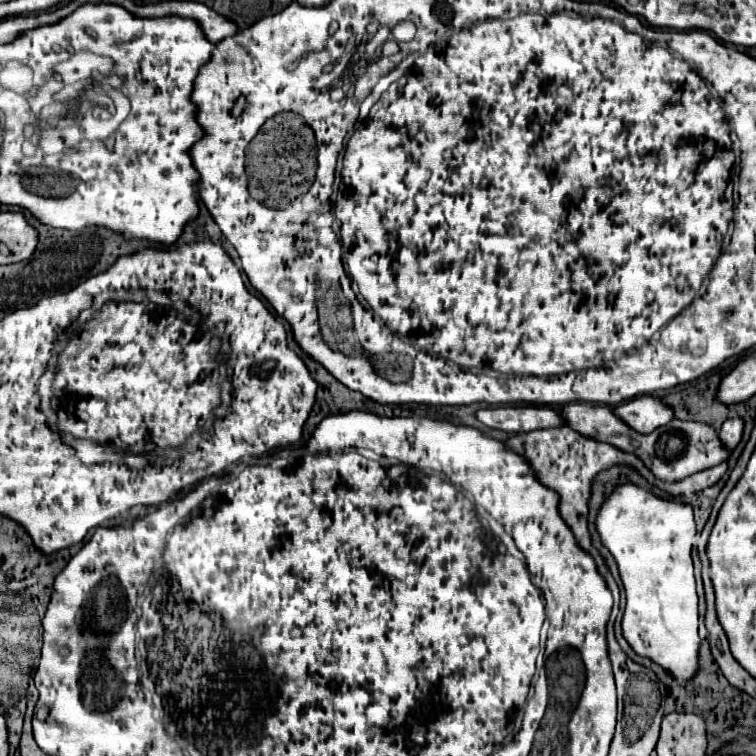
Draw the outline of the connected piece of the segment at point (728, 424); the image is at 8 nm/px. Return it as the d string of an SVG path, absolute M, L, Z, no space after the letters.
M736 416L736 418L730 418L722 424L720 428L720 442L724 442L724 446L728 446L728 450L734 450L736 444L740 442L742 438L742 430L744 430L744 422Z

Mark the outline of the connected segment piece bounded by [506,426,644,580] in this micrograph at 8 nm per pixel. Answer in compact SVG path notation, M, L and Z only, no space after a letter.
M566 426L516 434L506 444L508 444L508 448L522 454L532 464L532 468L538 472L538 478L544 486L548 486L548 488L552 488L560 494L560 514L562 514L562 518L572 528L572 532L578 538L580 546L584 546L584 550L588 550L594 556L602 576L606 580L612 578L604 558L598 552L598 548L592 546L590 532L588 532L588 512L590 512L588 502L590 502L590 492L592 492L592 480L602 470L608 470L610 466L618 466L618 464L630 466L642 476L644 464L634 454L626 454L626 452L622 452L622 450L610 446L610 444L602 444L602 442L592 440L592 438L584 438L582 434L576 434L574 430L570 430Z

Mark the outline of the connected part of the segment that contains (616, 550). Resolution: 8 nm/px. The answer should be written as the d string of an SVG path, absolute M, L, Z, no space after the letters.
M626 484L618 486L614 494L602 504L596 528L600 532L602 544L612 552L612 556L618 562L620 578L626 590L626 612L622 620L624 638L640 656L654 660L674 678L690 680L698 670L698 646L700 646L698 596L696 596L694 566L690 558L690 550L696 538L692 506L660 500L652 492L646 492L634 484Z

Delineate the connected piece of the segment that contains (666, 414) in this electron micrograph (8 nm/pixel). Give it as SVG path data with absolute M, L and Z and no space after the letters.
M652 396L634 398L632 402L614 406L612 412L638 434L650 434L652 430L668 424L674 416L666 404L662 404L658 398Z

